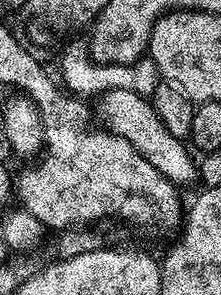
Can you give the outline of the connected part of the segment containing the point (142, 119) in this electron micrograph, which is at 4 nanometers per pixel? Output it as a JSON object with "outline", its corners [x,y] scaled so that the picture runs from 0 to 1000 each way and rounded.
{"outline":[[[484,305],[452,322],[448,342],[457,349],[439,373],[430,359],[430,386],[457,397],[452,424],[511,454],[557,461],[557,475],[593,485],[760,617],[833,637],[896,614],[896,553],[855,525],[860,498],[738,434],[738,414],[692,376],[688,342],[670,329],[602,305]]]}

